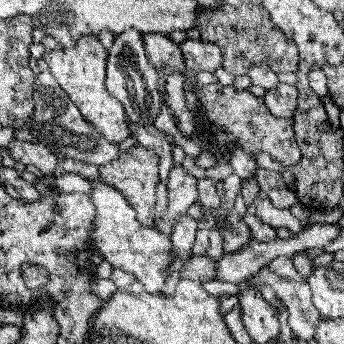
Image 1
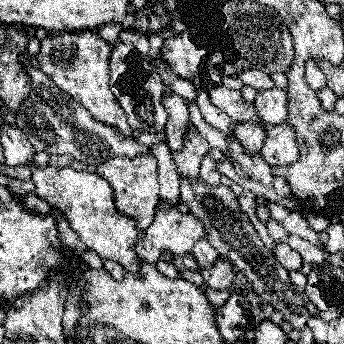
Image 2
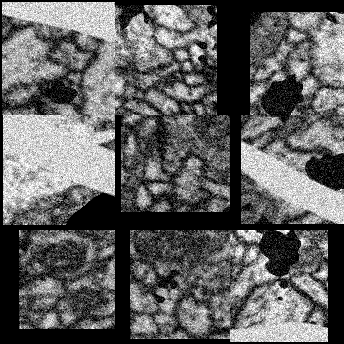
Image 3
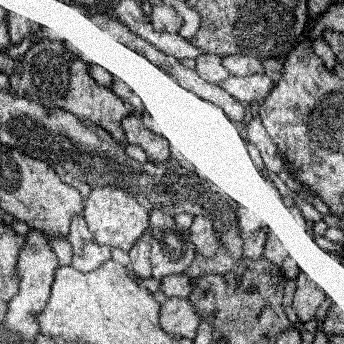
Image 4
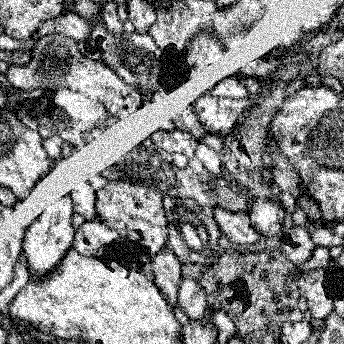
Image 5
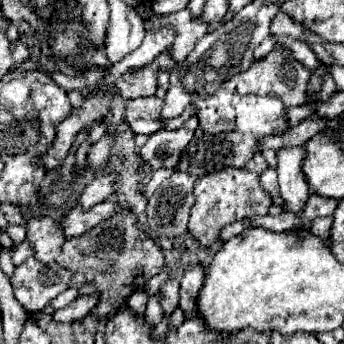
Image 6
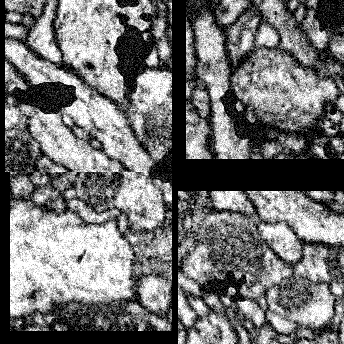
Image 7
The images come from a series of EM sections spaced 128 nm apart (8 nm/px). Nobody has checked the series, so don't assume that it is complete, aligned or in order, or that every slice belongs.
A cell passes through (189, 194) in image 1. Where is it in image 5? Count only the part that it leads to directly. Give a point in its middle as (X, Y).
(204, 53)

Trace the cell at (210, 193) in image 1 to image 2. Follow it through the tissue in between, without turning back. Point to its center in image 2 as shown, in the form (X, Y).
(209, 174)

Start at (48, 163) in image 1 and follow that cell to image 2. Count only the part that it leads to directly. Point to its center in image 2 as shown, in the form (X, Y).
(18, 151)

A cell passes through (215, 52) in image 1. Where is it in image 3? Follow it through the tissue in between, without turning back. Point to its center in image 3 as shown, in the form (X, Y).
(186, 182)

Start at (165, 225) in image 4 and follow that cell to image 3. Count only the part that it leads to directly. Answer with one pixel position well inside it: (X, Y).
(141, 298)

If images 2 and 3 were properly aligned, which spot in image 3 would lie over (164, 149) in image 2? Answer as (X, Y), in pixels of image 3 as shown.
(253, 263)

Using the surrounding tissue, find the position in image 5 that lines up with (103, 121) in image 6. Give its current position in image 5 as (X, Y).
(247, 129)

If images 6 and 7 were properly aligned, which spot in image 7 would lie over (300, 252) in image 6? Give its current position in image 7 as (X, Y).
(53, 238)

